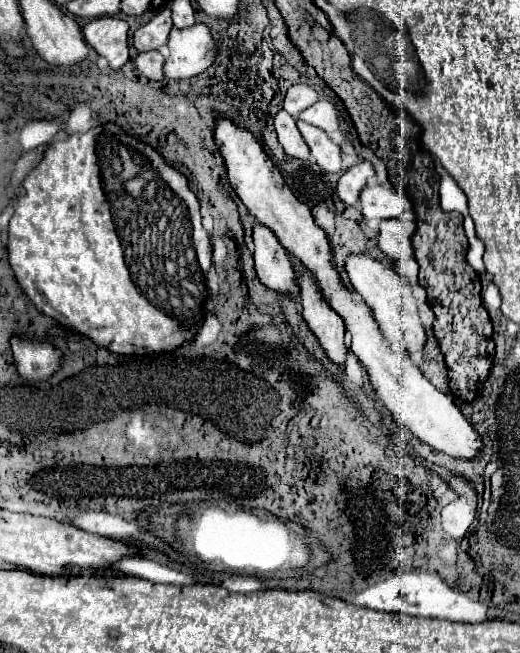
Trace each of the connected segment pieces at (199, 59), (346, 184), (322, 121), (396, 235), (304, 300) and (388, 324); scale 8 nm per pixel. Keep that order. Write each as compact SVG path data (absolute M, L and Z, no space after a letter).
M197 22L191 28L173 28L169 34L169 58L165 78L191 78L205 72L217 58L217 46L209 26Z
M363 160L355 166L351 166L341 178L339 178L339 184L337 184L337 194L339 198L345 202L345 204L351 204L355 206L357 204L357 198L359 198L359 192L365 188L367 180L375 174L375 168L369 160Z
M317 100L317 104L313 104L311 108L303 110L299 114L299 118L307 124L313 124L313 126L319 126L321 130L325 130L327 134L329 132L335 132L339 130L339 120L337 120L337 112L333 108L331 102L327 100Z
M383 220L379 234L379 248L391 260L403 260L413 256L411 236L415 232L415 222L411 220Z
M295 266L297 284L299 284L299 306L301 316L319 338L321 348L335 364L345 364L345 346L343 334L345 324L339 314L323 300L323 292L319 292L315 280L311 280L309 272L303 272L301 266Z
M349 254L345 260L345 270L349 274L355 292L359 292L367 302L367 306L371 308L371 314L375 316L379 330L383 332L383 338L389 340L391 344L403 344L413 362L419 366L423 356L421 350L425 344L425 330L417 316L417 304L411 294L409 280L403 274L399 274L391 264L385 264L373 256L363 254Z

